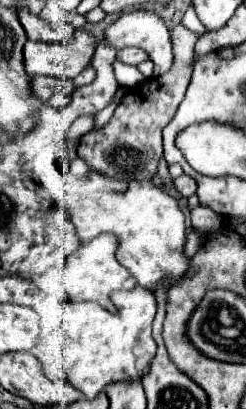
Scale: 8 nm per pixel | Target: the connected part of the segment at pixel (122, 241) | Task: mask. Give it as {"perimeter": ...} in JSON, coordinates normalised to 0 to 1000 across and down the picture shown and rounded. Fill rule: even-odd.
{"perimeter":[[[366,413],[350,433],[276,443],[268,467],[228,482],[220,506],[252,511],[285,531],[325,594],[374,589],[398,570],[463,570],[480,579],[472,628],[488,648],[504,648],[561,697],[593,707],[626,707],[659,677],[699,677],[699,687],[724,687],[724,677],[764,663],[764,633],[748,628],[748,526],[724,511],[715,487],[650,467],[618,443],[480,443]]]}

